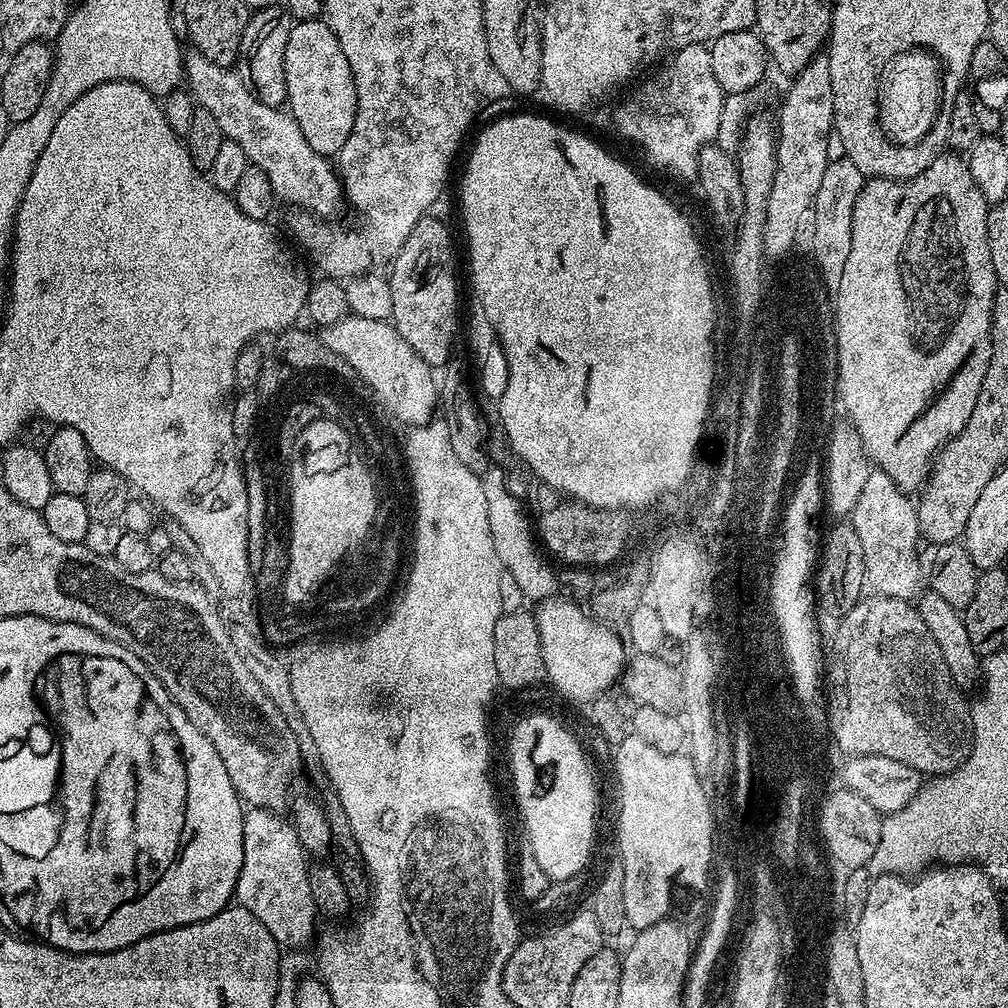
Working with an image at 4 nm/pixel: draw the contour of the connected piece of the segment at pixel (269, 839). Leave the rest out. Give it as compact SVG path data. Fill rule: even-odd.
M249 807L245 811L242 870L238 874L234 900L239 907L250 910L250 914L270 930L276 943L285 949L300 948L311 942L312 935L313 940L317 935L318 911L307 877L309 863L302 842L298 842L295 827L283 815L266 808Z

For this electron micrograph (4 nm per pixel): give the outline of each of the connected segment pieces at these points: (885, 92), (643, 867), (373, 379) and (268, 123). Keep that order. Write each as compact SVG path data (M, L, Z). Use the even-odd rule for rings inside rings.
M924 50L895 55L883 67L877 100L880 122L889 139L913 145L935 127L942 99L942 76L936 58Z
M628 734L621 744L615 745L614 760L618 764L618 782L620 783L620 857L624 867L624 897L626 898L626 918L628 928L639 930L649 928L658 922L669 919L683 904L696 900L704 891L709 891L708 875L714 872L714 837L716 835L717 817L712 816L712 804L708 801L708 792L704 789L705 781L695 772L695 768L687 755L662 754L662 750L654 750L642 738Z
M349 314L327 325L322 339L329 350L340 354L358 374L366 377L365 382L388 409L389 417L397 416L404 426L419 426L429 424L437 415L438 380L433 365L427 364L389 321Z
M195 50L189 51L184 58L186 88L193 101L210 110L222 134L242 146L249 165L270 178L273 195L320 218L334 215L342 205L343 185L333 161L311 148L291 112L283 107L266 106L256 97L245 77L232 71L236 70L210 62L210 58Z

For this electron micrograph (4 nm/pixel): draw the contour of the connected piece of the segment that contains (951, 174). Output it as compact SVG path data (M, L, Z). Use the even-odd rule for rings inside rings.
M952 150L941 152L934 158L934 162L930 162L926 170L922 170L922 174L909 180L869 179L854 203L850 254L847 255L842 280L834 294L838 400L841 405L844 403L843 415L855 426L869 461L879 471L885 472L899 488L905 490L923 489L937 452L964 429L966 422L970 422L970 414L974 414L974 406L978 402L978 394L986 378L986 370L992 357L990 337L992 307L996 293L996 275L994 262L990 258L988 237L989 207L988 199L984 197L982 190L978 190L978 186L974 186L974 178L970 178L967 159ZM931 404L932 420L920 420Z

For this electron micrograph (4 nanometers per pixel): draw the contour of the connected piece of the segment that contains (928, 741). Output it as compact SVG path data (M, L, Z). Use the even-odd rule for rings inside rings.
M868 594L861 598L849 613L838 620L835 625L836 633L832 636L832 650L828 658L832 661L830 669L832 673L826 676L827 707L828 707L828 729L831 739L838 746L842 746L844 751L850 754L860 754L869 756L878 754L882 758L894 758L898 762L906 762L914 770L918 770L925 777L944 776L947 772L952 772L964 763L964 759L970 754L972 749L972 710L969 697L964 697L961 685L950 674L946 666L946 658L942 658L942 650L938 650L938 642L926 630L926 622L922 622L919 607L913 606L907 600L890 598L879 594Z

